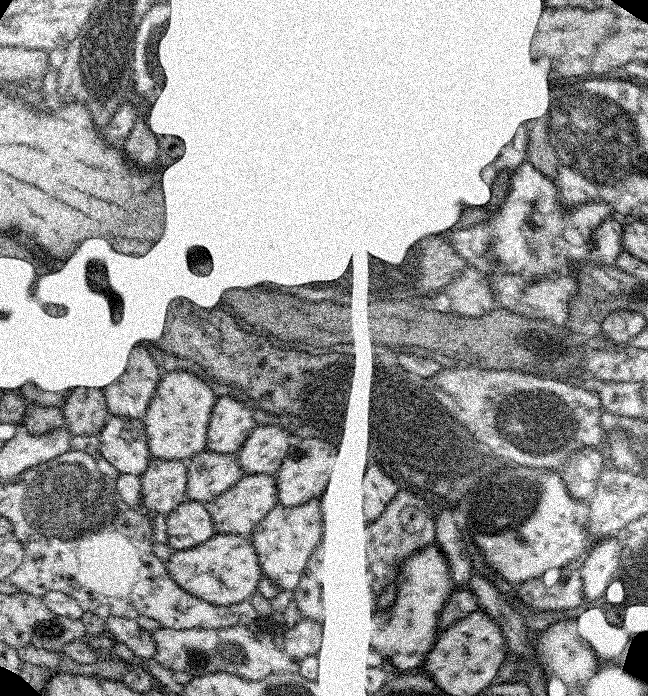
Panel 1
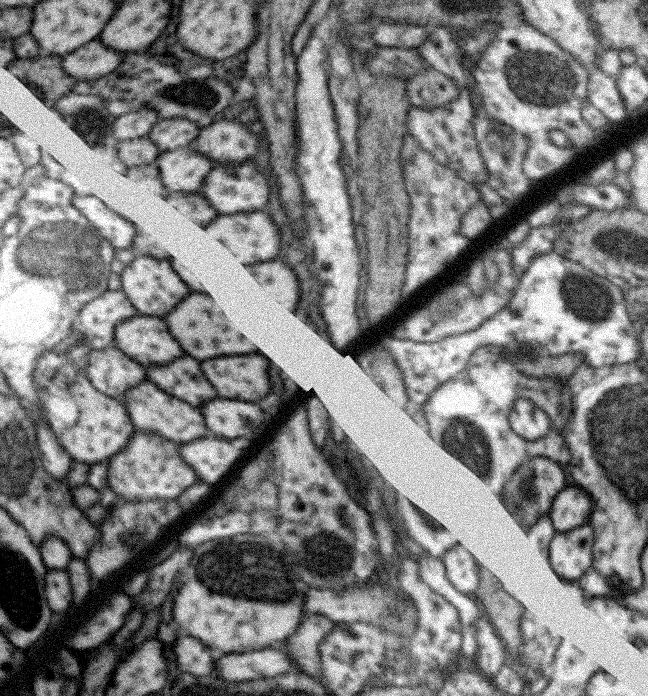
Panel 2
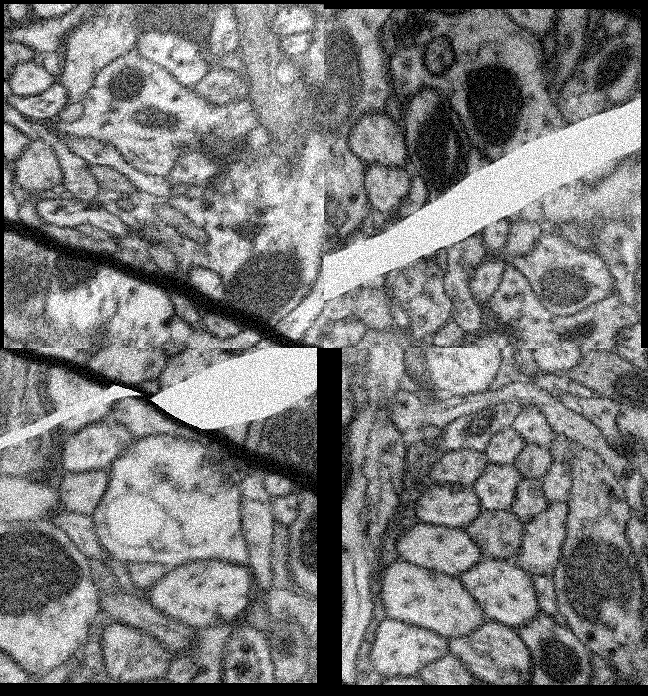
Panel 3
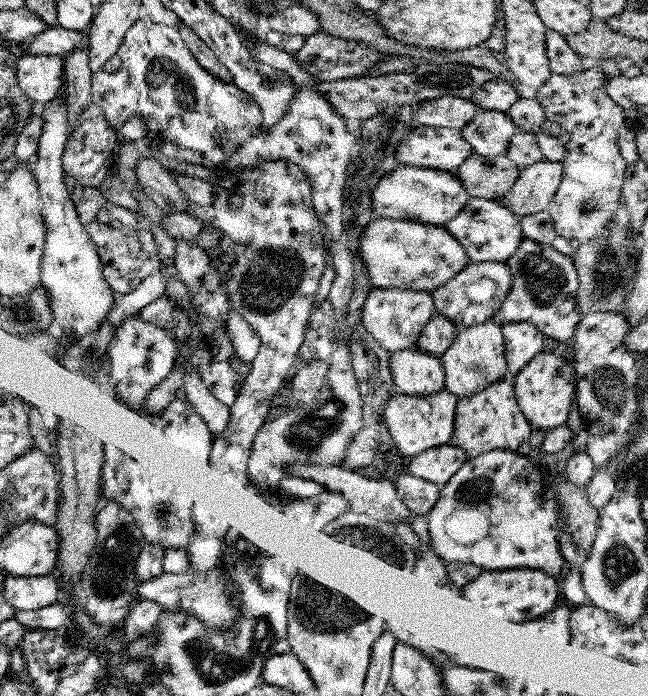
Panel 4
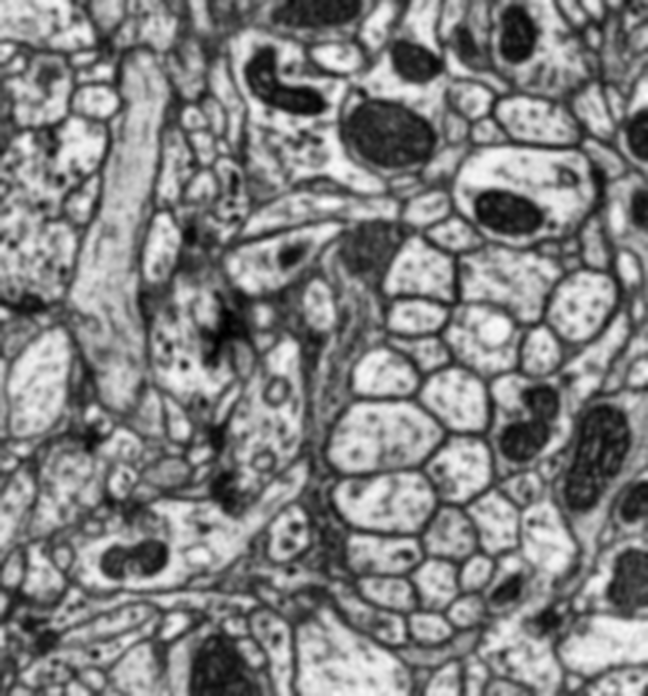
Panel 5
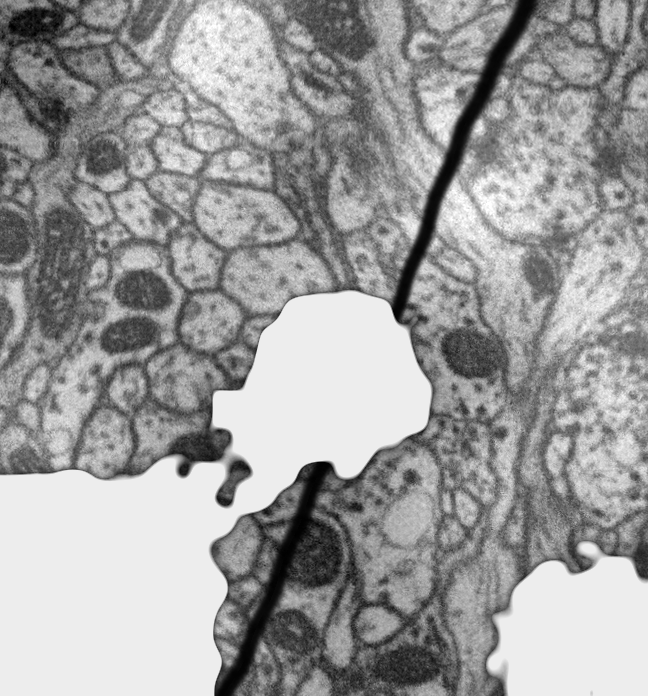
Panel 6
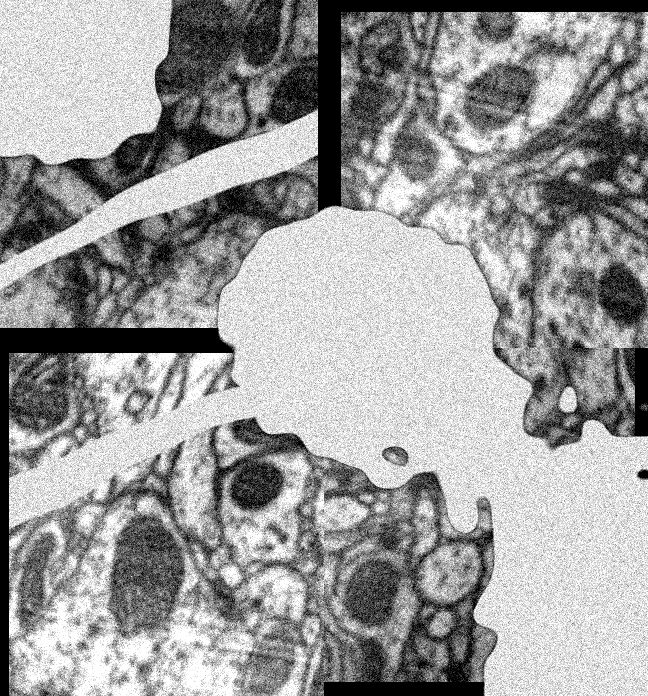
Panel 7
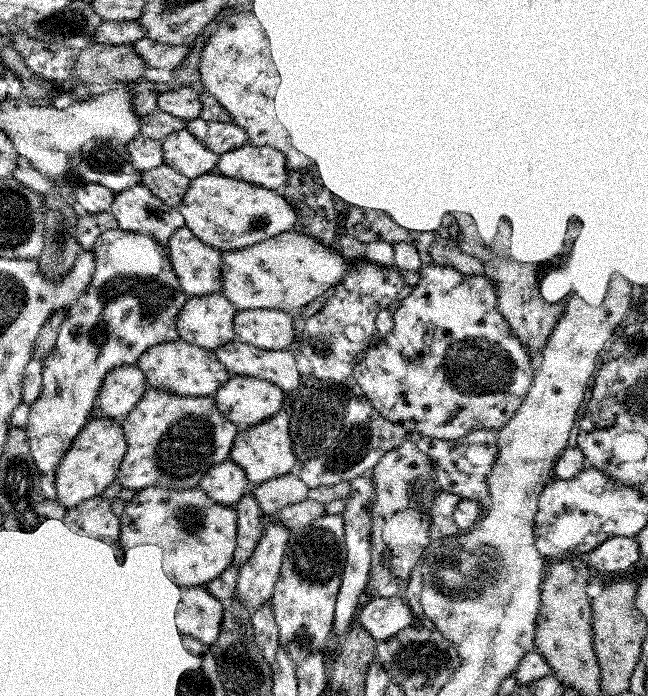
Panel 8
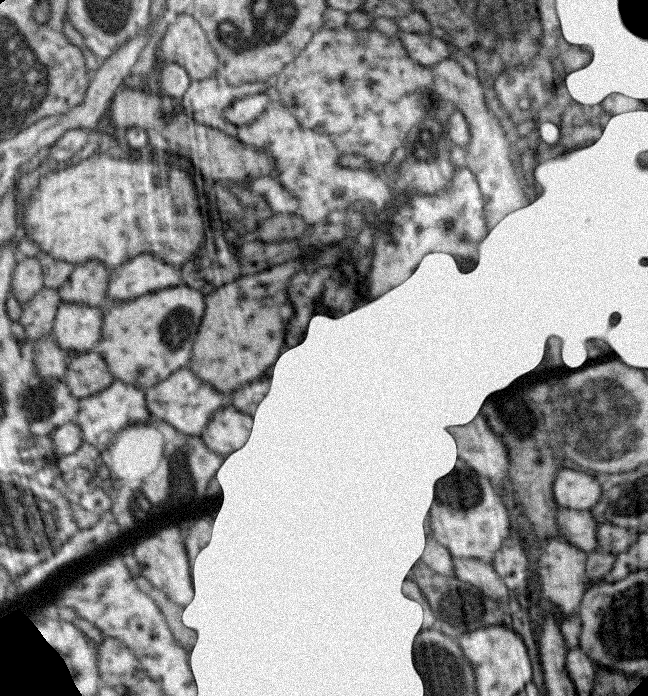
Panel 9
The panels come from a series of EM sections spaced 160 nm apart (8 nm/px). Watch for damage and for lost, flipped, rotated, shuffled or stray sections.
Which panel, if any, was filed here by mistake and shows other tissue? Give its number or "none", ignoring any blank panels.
7

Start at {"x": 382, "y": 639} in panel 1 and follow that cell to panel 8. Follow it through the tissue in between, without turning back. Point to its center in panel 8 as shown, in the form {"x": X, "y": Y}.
{"x": 179, "y": 538}

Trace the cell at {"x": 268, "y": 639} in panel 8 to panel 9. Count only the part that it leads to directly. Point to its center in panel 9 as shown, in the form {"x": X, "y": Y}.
{"x": 430, "y": 550}

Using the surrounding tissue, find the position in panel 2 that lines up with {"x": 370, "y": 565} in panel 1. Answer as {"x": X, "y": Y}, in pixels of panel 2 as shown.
{"x": 152, "y": 528}

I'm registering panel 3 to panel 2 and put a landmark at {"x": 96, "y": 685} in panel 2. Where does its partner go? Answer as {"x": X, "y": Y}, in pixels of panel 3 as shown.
{"x": 196, "y": 667}

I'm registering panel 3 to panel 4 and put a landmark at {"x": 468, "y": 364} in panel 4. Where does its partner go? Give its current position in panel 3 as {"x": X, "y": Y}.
{"x": 111, "y": 368}

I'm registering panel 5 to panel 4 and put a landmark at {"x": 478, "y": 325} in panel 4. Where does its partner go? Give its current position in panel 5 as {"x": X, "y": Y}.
{"x": 481, "y": 372}

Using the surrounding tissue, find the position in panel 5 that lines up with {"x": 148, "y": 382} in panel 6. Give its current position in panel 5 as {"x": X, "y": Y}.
{"x": 523, "y": 348}

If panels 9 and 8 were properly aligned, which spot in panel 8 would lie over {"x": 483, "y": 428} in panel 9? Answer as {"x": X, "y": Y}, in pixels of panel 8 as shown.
{"x": 375, "y": 520}

